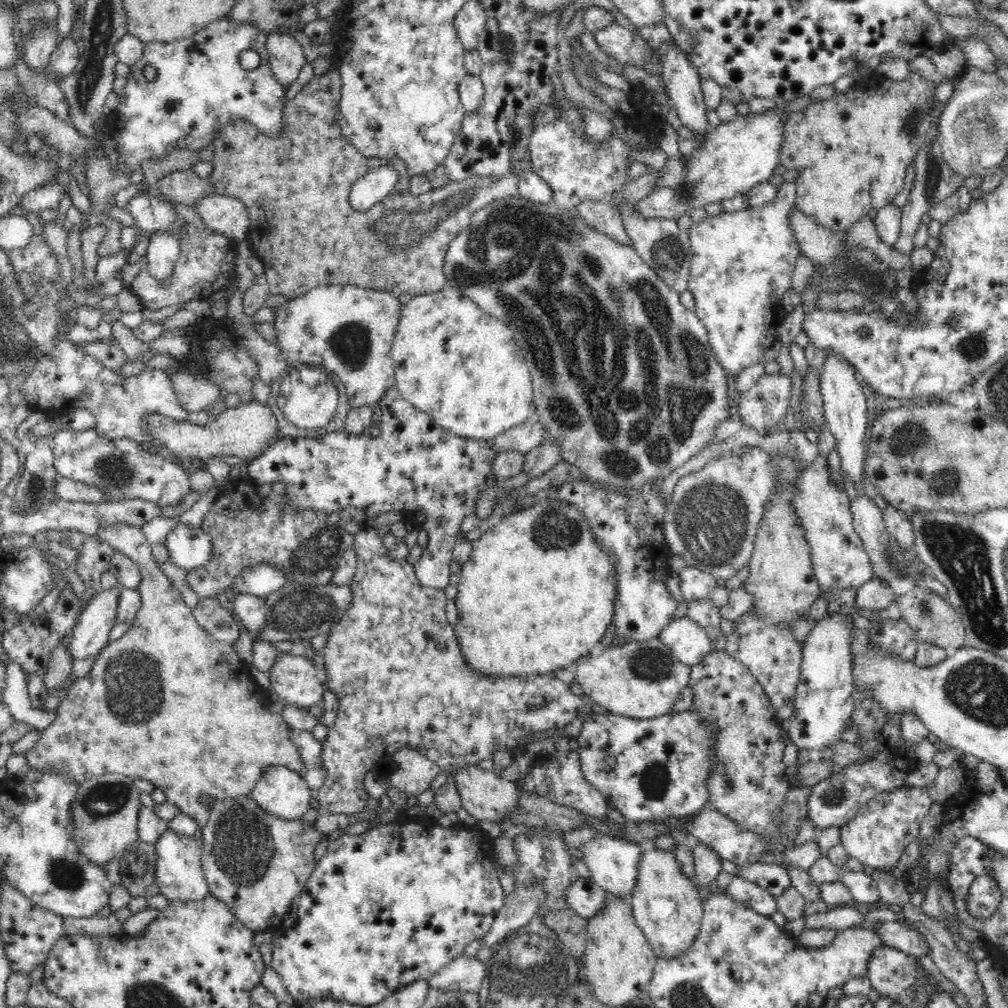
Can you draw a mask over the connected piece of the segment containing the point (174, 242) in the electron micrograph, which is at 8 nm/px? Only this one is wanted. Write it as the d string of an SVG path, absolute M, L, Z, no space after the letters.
M158 230L150 235L147 246L147 266L151 276L165 281L175 273L176 263L181 256L182 247L175 234Z

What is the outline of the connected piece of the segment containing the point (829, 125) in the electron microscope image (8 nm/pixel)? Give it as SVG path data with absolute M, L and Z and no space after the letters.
M910 71L904 81L892 81L874 72L862 76L846 92L836 92L830 100L810 103L805 109L791 112L783 122L784 142L779 152L779 164L787 170L798 170L794 183L797 196L792 210L798 210L816 223L832 231L848 231L866 217L873 208L892 204L904 188L906 168L915 162L924 144L937 140L938 118L943 107L932 107L936 98L936 82L930 82Z

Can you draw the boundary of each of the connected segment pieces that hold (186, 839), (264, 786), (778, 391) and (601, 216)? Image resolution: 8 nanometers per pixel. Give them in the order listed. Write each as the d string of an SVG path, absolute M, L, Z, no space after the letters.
M168 826L164 834L156 841L155 883L159 893L168 901L204 900L209 895L209 884L205 879L202 864L202 853L196 838L176 833Z
M276 766L265 771L250 797L266 813L288 821L301 819L308 812L313 793L302 773Z
M764 373L753 388L740 394L739 403L735 404L740 422L751 426L762 436L770 435L772 430L777 432L776 426L788 412L792 382L789 375Z
M605 199L601 200L584 200L576 209L579 216L584 219L588 227L594 231L606 235L608 239L631 246L632 240L626 233L620 210L612 205L608 205Z

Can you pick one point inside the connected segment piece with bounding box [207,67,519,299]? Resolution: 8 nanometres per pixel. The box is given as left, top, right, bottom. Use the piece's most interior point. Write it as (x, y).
(295, 186)

